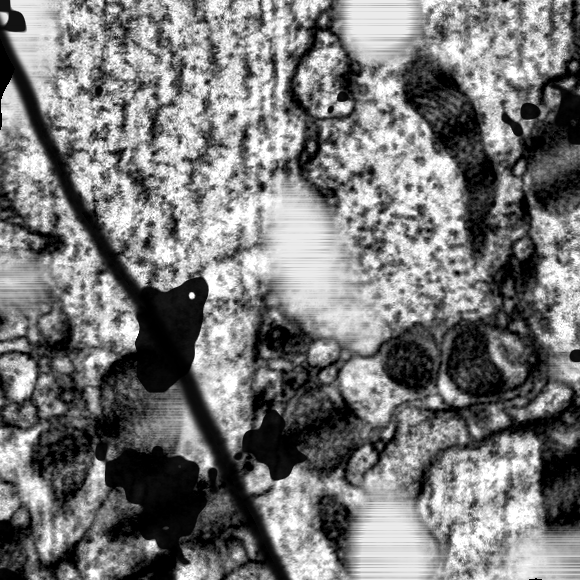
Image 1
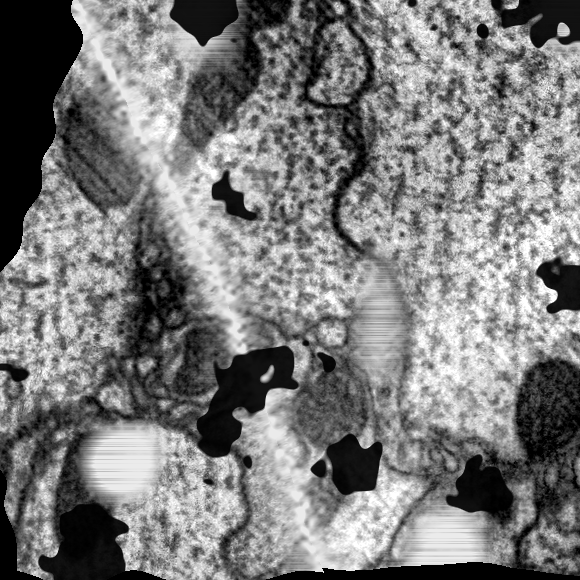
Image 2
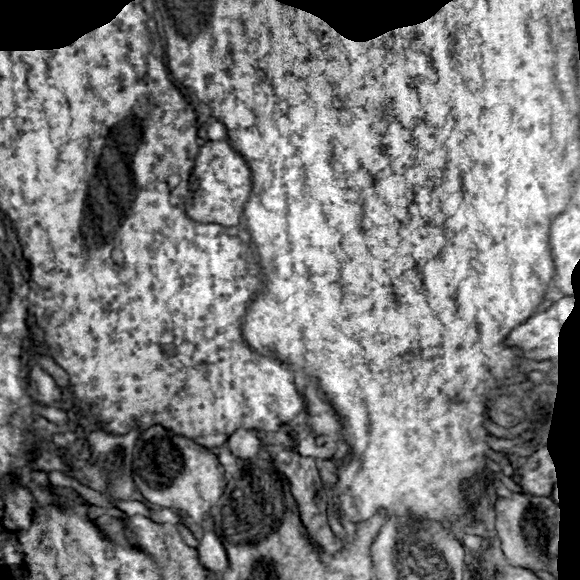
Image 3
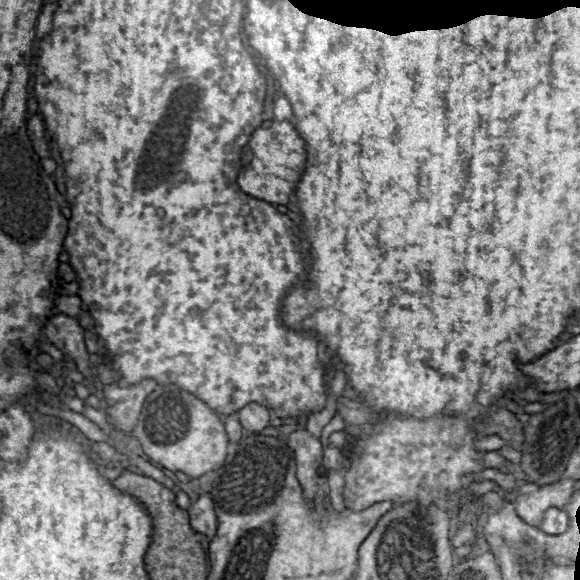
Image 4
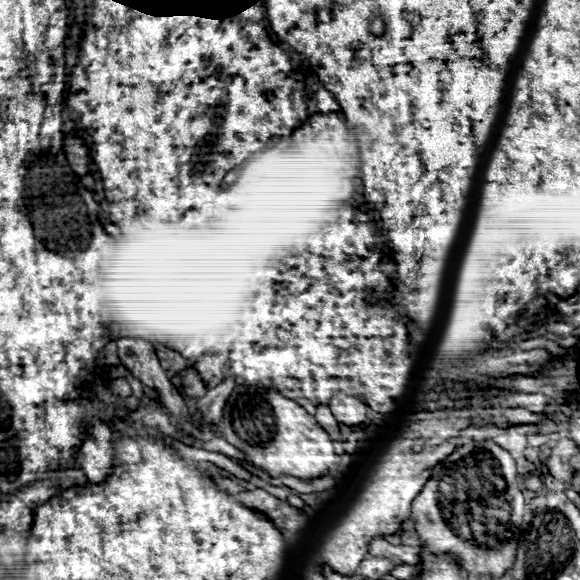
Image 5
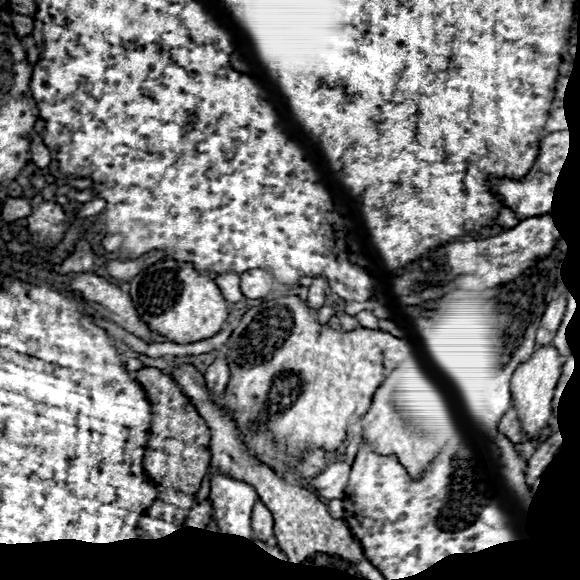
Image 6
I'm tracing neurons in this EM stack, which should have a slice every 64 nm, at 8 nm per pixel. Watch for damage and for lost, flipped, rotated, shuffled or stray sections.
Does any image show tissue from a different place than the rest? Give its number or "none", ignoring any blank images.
none

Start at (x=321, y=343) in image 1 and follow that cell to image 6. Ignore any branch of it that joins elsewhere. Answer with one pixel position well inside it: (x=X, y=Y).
(x=257, y=283)

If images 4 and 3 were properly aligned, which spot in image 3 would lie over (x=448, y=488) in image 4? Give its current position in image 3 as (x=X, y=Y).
(x=448, y=477)

